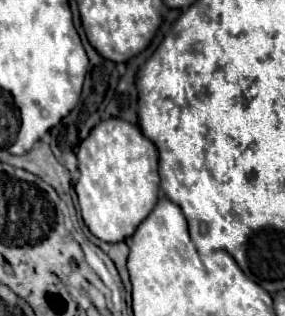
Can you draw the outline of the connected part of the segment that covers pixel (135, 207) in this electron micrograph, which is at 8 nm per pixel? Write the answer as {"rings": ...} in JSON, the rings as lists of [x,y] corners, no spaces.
{"rings":[[[111,117],[93,127],[77,153],[81,177],[75,191],[83,221],[97,239],[107,243],[123,241],[151,213],[159,199],[157,159],[157,149],[143,137],[137,125]]]}

